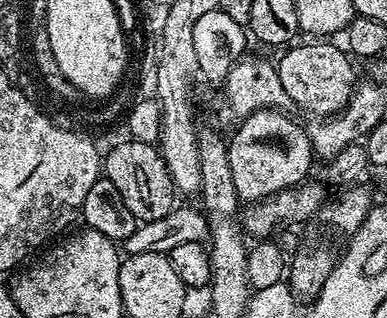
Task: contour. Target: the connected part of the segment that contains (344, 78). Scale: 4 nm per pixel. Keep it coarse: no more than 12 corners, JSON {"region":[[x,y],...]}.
{"region":[[335,42],[296,43],[277,67],[288,101],[315,118],[357,87]]}

